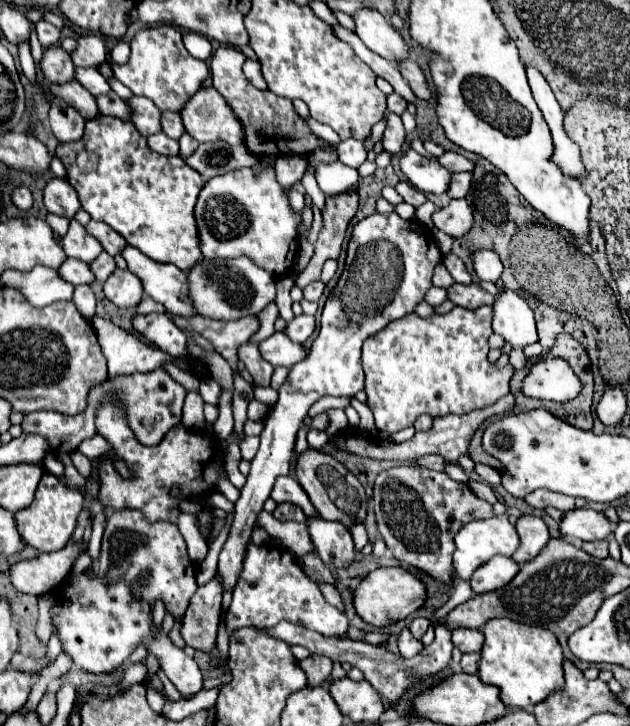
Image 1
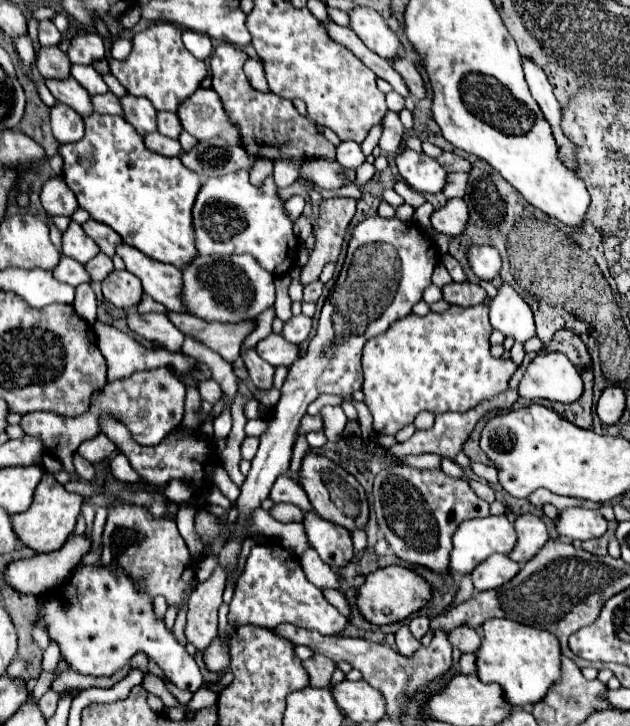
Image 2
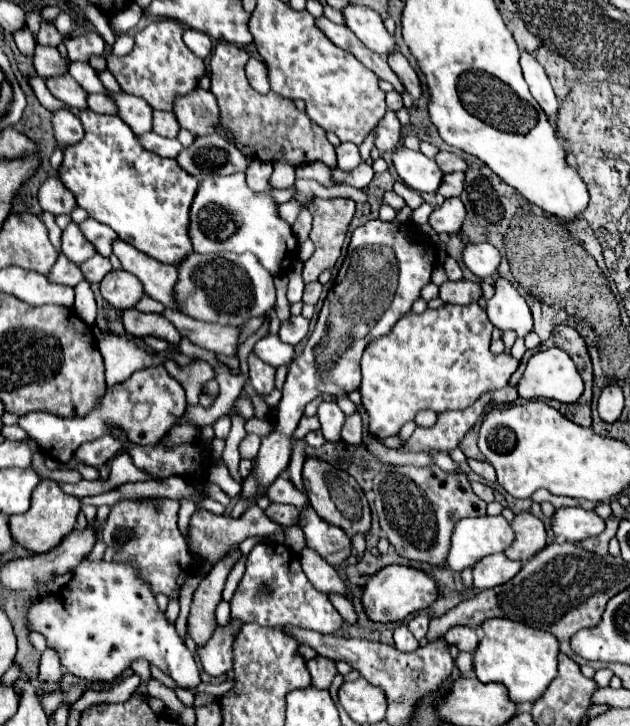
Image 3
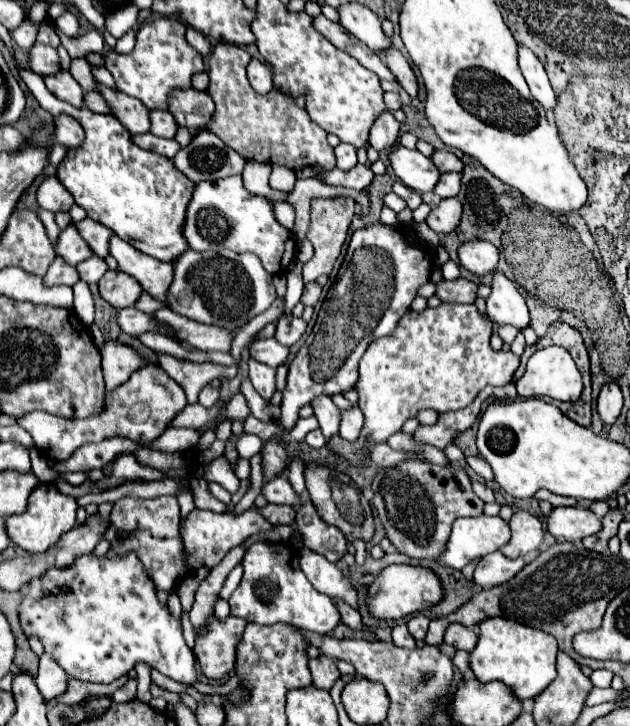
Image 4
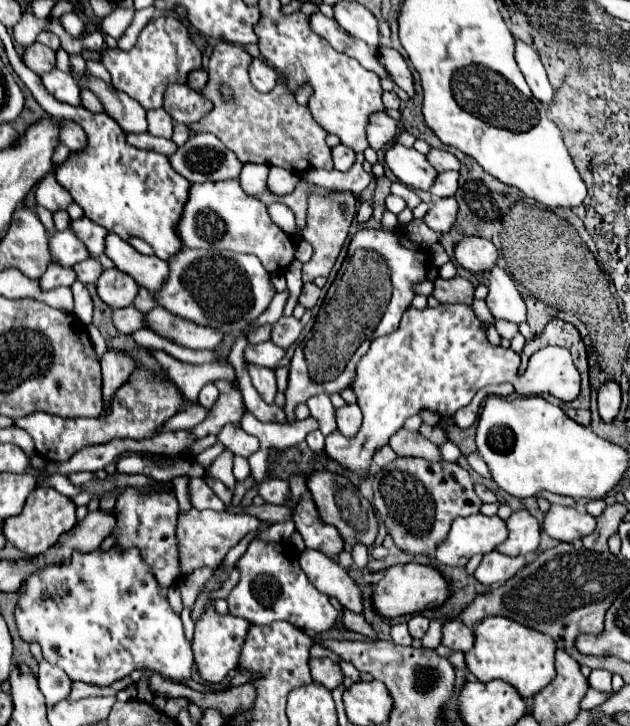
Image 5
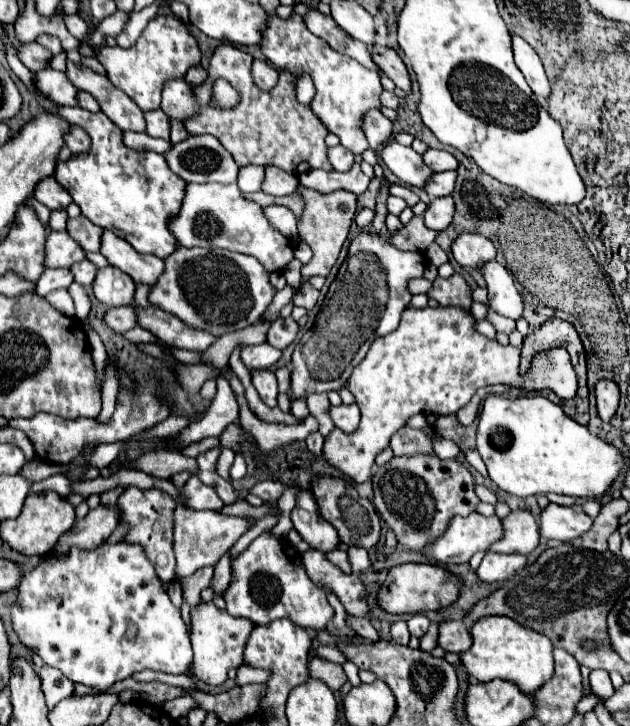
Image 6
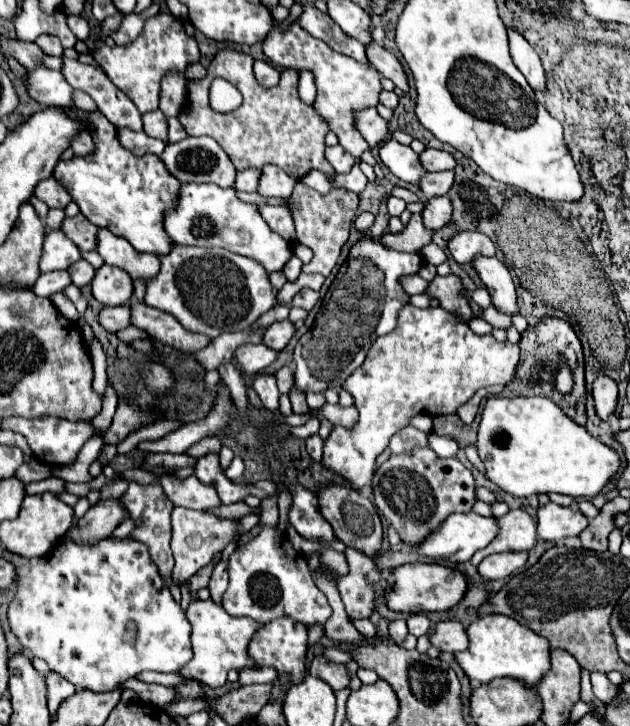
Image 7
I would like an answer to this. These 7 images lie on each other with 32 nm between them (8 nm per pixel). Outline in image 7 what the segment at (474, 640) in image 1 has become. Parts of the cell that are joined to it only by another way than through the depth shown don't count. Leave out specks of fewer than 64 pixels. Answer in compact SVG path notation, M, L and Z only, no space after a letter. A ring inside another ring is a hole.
M458 620L436 622L434 632L428 638L434 648L444 652L462 652L468 648L468 636L464 636L464 626Z

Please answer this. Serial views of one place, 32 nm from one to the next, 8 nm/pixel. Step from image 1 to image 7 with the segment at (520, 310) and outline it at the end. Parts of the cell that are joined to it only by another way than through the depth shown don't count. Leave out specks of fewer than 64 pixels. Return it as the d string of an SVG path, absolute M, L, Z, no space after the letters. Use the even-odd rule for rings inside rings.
M476 256L472 260L472 268L478 272L480 280L488 288L494 308L508 316L516 314L518 312L516 288L510 270L496 256Z

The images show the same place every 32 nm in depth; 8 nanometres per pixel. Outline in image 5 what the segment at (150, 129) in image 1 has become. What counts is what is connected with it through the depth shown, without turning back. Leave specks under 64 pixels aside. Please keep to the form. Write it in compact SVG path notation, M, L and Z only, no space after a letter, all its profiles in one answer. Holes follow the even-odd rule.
M70 68L70 74L80 88L88 88L90 92L94 92L98 96L106 114L112 120L116 120L118 126L124 128L124 132L146 132L146 128L148 128L146 110L140 108L140 104L136 104L136 100L132 100L124 92L116 90L114 86L110 86L108 82L104 82L92 74L76 76L72 72L72 68Z

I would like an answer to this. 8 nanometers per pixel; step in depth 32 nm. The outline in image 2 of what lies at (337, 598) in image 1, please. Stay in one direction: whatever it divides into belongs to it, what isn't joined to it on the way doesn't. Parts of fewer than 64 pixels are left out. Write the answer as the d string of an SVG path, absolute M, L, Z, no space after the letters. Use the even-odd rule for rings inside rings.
M324 590L324 596L328 598L328 602L332 602L342 612L342 616L346 616L348 620L352 620L352 616L350 616L350 604L346 602L344 594L340 594L338 590Z

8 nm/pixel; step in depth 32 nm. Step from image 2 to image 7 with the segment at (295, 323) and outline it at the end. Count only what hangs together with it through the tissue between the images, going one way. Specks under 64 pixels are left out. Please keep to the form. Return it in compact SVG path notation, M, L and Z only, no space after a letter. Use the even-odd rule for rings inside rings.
M282 320L282 322L276 322L276 324L272 324L270 328L264 330L262 344L272 348L272 350L276 350L276 352L280 352L290 342L292 336L294 336L292 322L290 320Z

